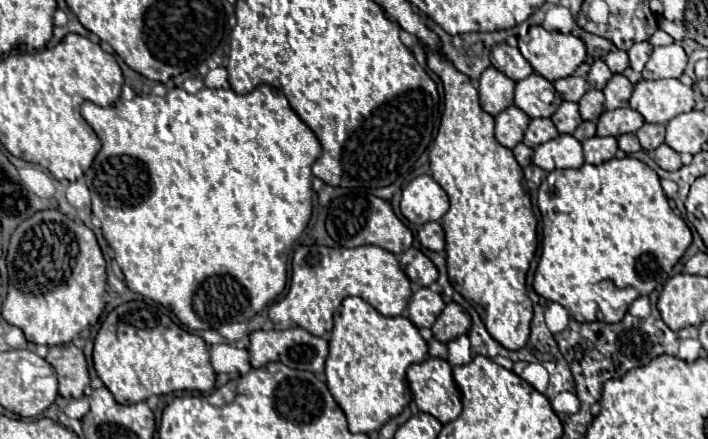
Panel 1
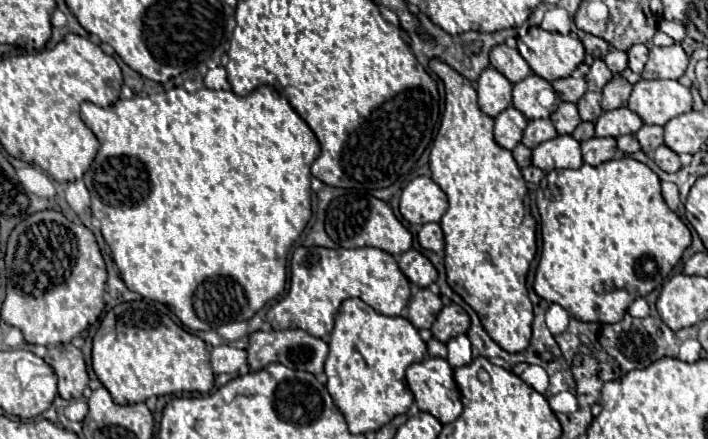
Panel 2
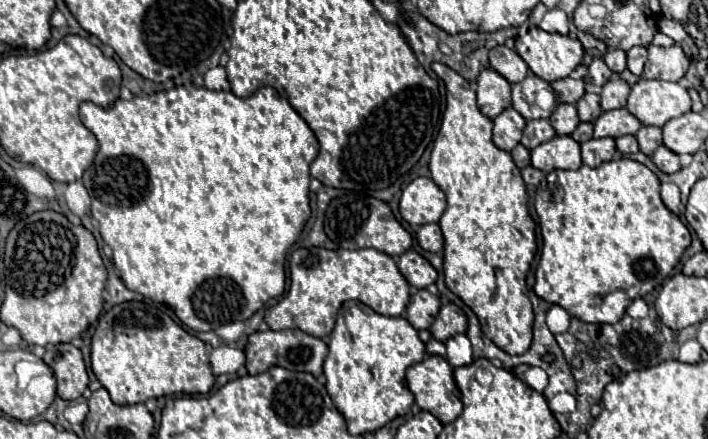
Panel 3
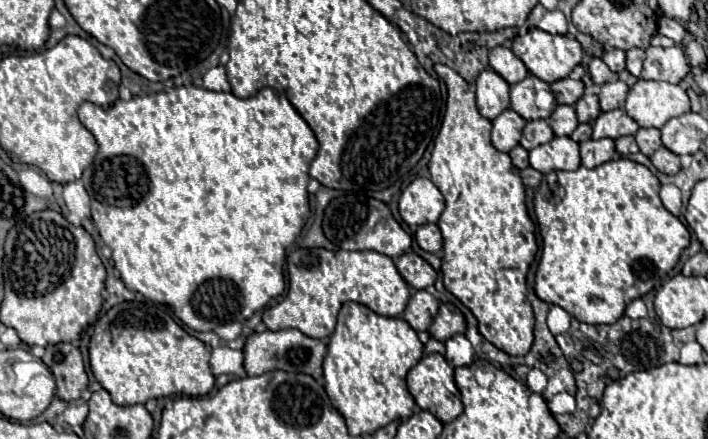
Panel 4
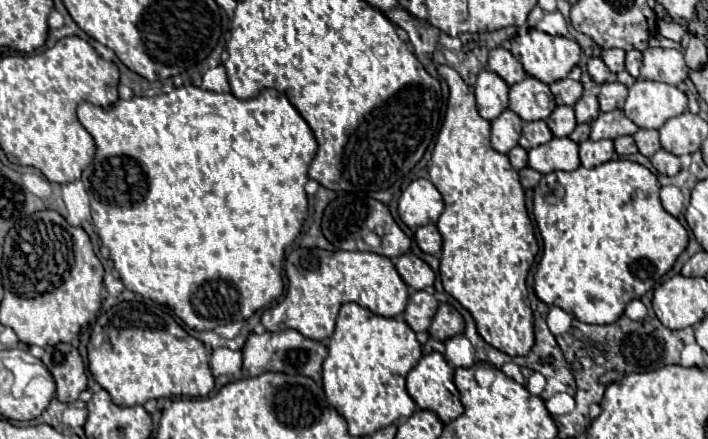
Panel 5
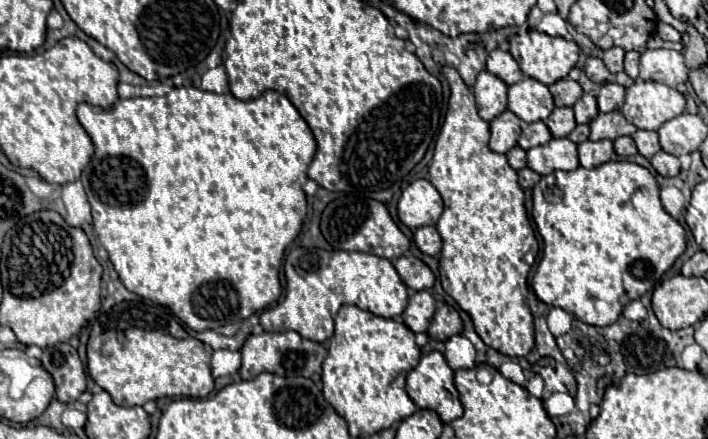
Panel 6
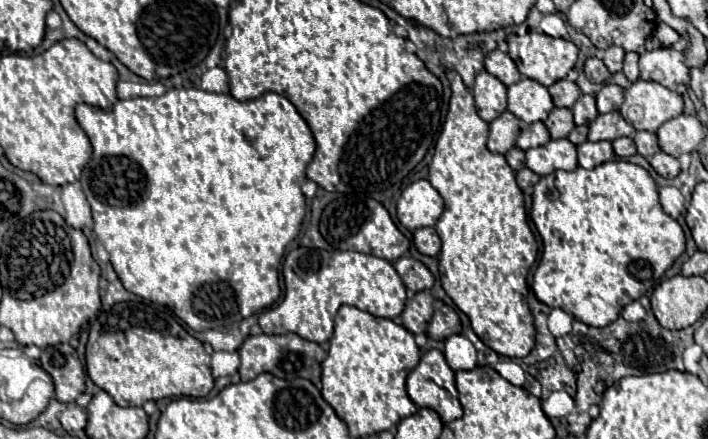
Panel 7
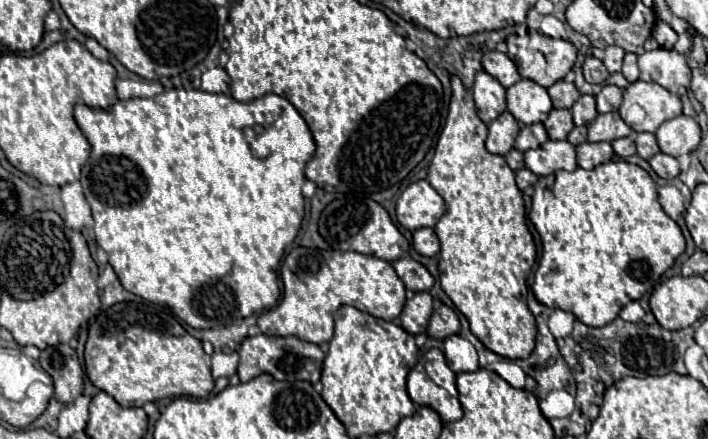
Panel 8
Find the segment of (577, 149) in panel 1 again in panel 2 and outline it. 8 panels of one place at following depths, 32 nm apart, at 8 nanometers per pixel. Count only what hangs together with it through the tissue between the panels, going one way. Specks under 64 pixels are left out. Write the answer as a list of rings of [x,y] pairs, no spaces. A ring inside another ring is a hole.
[[[556,136],[532,150],[532,164],[542,172],[552,172],[558,168],[580,168],[580,144],[572,136]]]

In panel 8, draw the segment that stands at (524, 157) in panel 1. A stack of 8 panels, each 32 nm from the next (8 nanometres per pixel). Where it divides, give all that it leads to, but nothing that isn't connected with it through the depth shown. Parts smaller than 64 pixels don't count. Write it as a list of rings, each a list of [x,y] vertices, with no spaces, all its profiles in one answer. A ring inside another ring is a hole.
[[[510,150],[506,156],[506,164],[516,172],[516,170],[520,170],[520,168],[524,168],[524,154],[522,152],[518,152],[518,150]]]

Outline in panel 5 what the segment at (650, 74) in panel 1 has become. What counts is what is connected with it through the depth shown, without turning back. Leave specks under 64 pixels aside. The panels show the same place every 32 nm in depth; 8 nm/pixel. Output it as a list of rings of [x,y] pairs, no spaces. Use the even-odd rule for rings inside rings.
[[[648,48],[642,58],[640,76],[644,80],[656,80],[664,84],[678,86],[688,78],[690,68],[684,62],[684,54],[680,50],[664,50],[664,48]]]

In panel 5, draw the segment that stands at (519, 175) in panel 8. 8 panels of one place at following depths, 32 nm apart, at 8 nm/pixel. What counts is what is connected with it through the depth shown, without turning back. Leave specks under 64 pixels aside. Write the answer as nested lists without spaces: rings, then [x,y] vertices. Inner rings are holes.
[[[522,168],[518,174],[520,174],[520,184],[522,184],[524,188],[534,188],[534,186],[540,182],[540,178],[542,178],[542,174],[538,174],[538,172],[532,170],[532,168]]]

